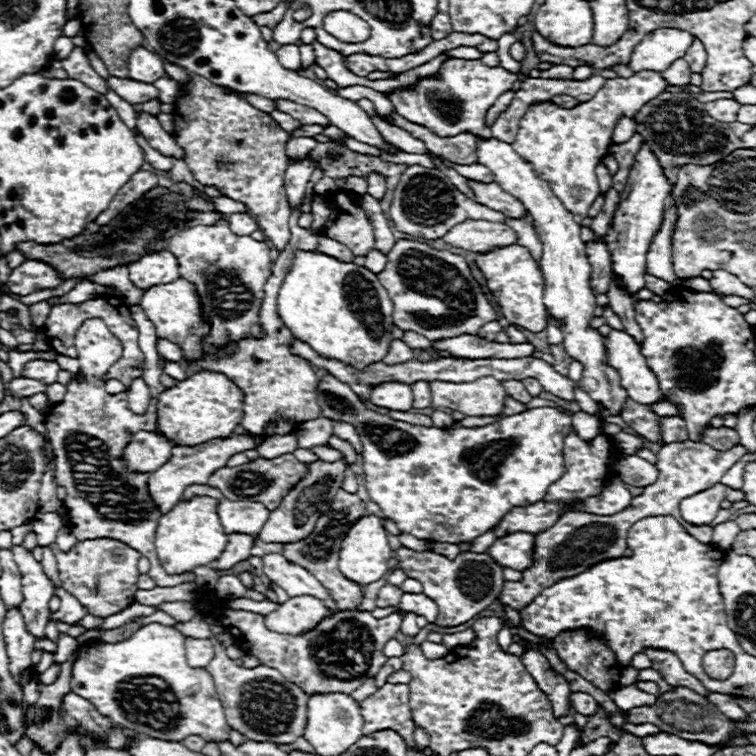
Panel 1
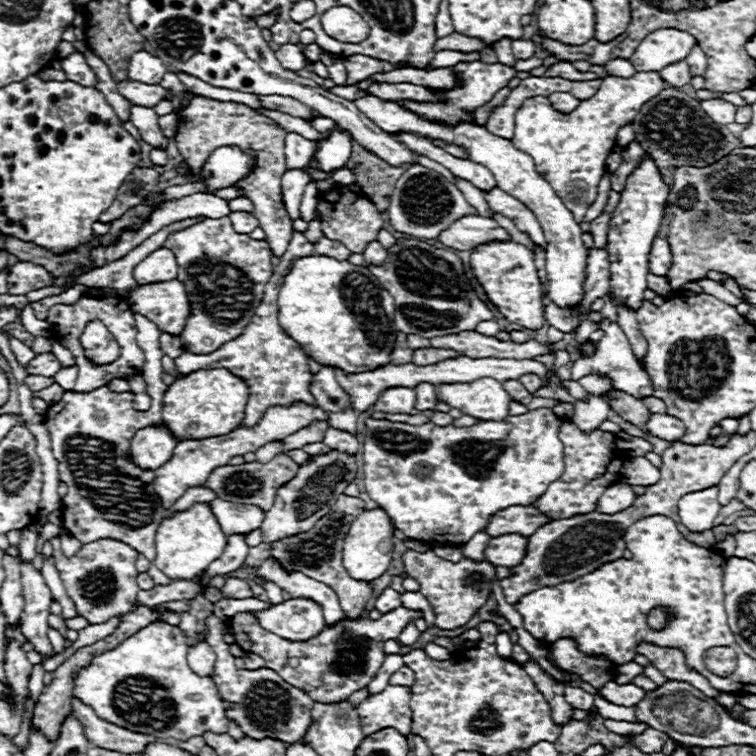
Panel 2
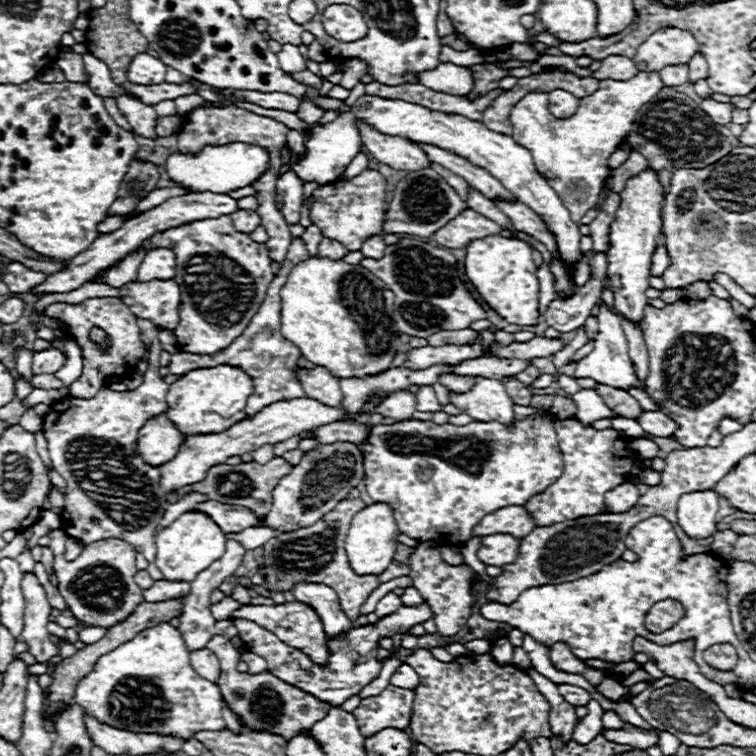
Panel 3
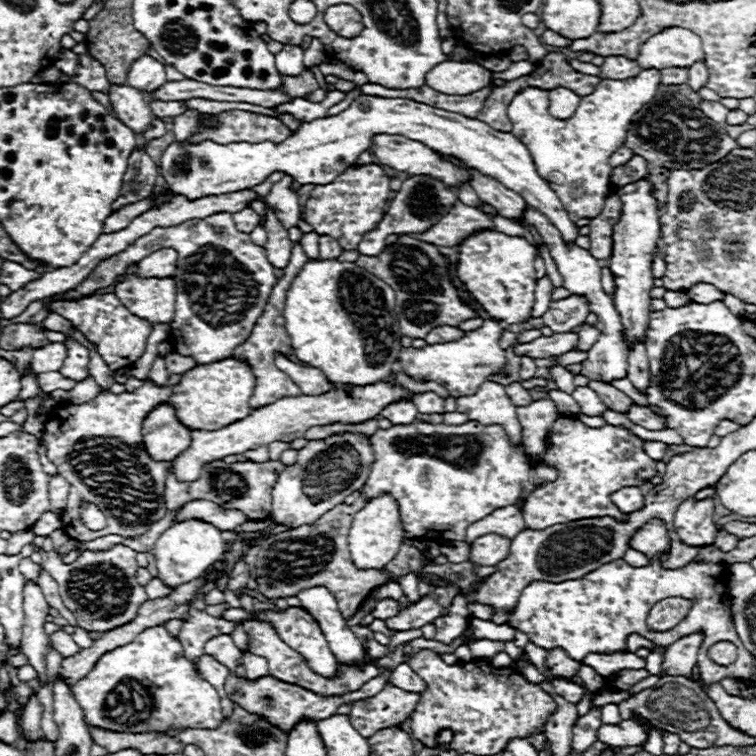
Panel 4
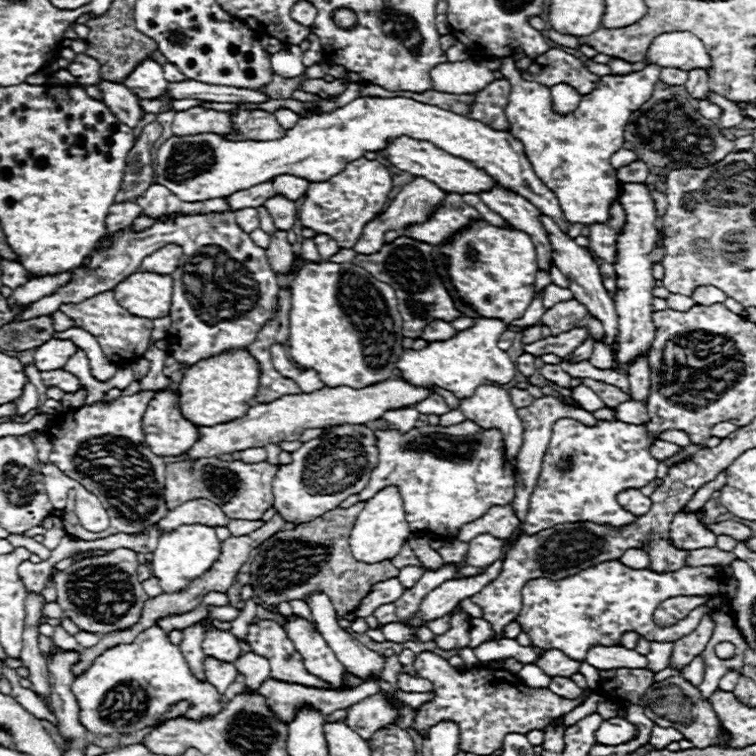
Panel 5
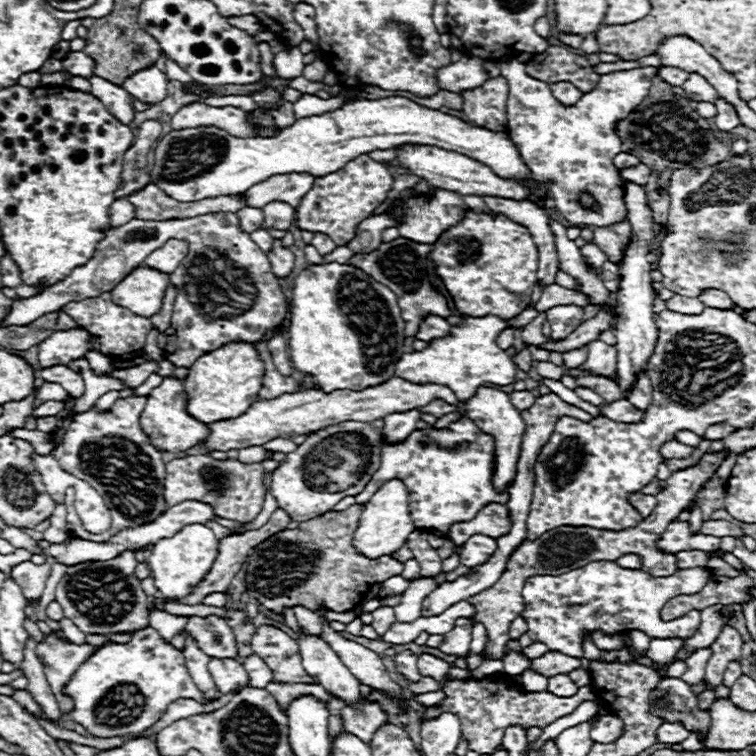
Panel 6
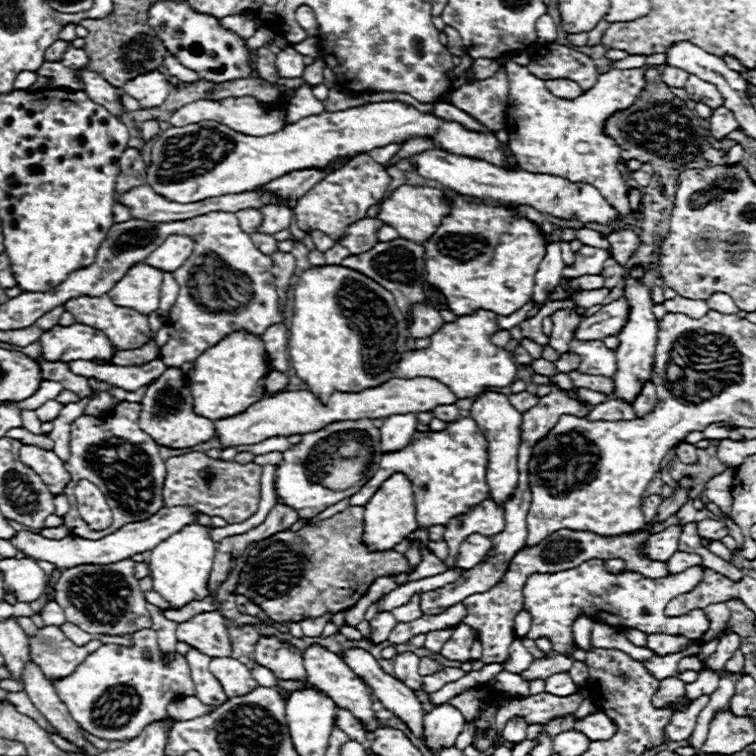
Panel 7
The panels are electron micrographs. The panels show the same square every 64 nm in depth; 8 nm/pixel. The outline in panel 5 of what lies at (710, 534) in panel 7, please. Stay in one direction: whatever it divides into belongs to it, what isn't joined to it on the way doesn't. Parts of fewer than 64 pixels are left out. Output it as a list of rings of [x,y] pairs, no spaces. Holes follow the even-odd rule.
[[[728,520],[728,522],[716,522],[716,524],[710,524],[708,528],[710,528],[716,536],[728,534],[728,536],[732,536],[732,538],[738,540],[738,542],[744,542],[744,540],[748,540],[748,538],[752,536],[752,530],[750,530],[748,526],[744,526],[744,524],[740,524],[740,522],[732,522],[732,520]]]

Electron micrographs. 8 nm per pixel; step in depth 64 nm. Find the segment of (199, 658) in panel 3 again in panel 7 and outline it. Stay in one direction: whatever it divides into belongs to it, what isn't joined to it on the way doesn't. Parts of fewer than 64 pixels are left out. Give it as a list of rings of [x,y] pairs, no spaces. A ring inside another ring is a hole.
[[[212,658],[210,672],[218,678],[228,698],[238,694],[248,694],[250,690],[258,688],[250,670],[236,658]]]

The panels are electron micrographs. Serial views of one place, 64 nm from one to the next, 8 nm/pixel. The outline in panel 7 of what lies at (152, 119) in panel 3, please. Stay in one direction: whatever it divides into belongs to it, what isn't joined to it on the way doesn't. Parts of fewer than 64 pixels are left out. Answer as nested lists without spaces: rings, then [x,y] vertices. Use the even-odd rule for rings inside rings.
[[[80,70],[80,72],[76,72],[76,76],[86,84],[84,92],[90,94],[90,98],[94,98],[94,102],[106,106],[106,110],[110,110],[118,118],[124,114],[124,108],[120,102],[122,90],[110,86],[100,74],[94,74],[90,70]]]

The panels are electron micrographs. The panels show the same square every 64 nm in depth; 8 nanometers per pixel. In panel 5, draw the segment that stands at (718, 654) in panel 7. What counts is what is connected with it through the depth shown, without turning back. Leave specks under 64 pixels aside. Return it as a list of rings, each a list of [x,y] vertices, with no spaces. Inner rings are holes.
[[[620,560],[602,562],[590,570],[582,570],[576,576],[562,580],[534,578],[522,590],[522,610],[518,612],[516,622],[522,626],[532,640],[532,646],[544,650],[562,650],[566,656],[582,662],[586,652],[592,646],[620,646],[620,638],[624,632],[638,632],[650,642],[674,642],[696,630],[704,614],[710,614],[714,620],[714,632],[710,642],[706,644],[704,658],[704,680],[698,686],[702,696],[708,698],[716,688],[720,678],[728,670],[742,672],[744,668],[744,650],[746,644],[730,616],[730,606],[720,596],[720,578],[722,572],[716,566],[686,566],[676,572],[654,572],[650,568],[634,570],[624,566]],[[672,596],[712,596],[712,600],[698,611],[691,611],[688,618],[676,622],[668,628],[658,628],[652,620],[654,608]],[[718,642],[732,642],[736,646],[736,656],[730,660],[720,660],[714,654],[714,646]]]

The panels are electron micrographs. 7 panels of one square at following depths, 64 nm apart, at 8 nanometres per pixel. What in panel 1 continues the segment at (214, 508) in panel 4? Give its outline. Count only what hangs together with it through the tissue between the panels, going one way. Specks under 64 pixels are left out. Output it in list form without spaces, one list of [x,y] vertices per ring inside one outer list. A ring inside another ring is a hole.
[[[220,500],[218,516],[222,520],[222,526],[226,534],[242,532],[250,536],[258,536],[264,528],[270,510],[262,502],[232,502],[232,500]]]

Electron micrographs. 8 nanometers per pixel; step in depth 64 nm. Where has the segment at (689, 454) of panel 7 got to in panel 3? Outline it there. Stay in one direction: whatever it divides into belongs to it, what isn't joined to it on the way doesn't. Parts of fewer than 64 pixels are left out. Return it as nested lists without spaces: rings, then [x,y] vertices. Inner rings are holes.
[[[628,438],[628,440],[630,440],[630,448],[636,450],[640,456],[644,456],[644,458],[658,456],[658,446],[656,446],[656,442],[646,440],[646,438]]]

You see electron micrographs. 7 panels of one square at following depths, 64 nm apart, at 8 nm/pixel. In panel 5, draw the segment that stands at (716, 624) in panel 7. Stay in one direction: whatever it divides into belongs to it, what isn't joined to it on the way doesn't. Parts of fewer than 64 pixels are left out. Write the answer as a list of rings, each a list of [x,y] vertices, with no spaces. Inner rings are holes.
[[[704,618],[692,634],[674,642],[674,650],[670,654],[670,664],[668,666],[670,668],[680,668],[680,670],[686,668],[704,650],[710,636],[712,636],[712,622],[710,622],[710,618]]]

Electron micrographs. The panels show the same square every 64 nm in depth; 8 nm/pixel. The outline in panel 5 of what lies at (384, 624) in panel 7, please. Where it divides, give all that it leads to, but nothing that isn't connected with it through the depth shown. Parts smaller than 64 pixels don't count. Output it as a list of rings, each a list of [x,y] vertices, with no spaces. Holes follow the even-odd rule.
[[[394,602],[378,606],[378,608],[374,610],[374,616],[376,616],[376,620],[378,620],[380,624],[386,624],[386,622],[396,622],[396,606],[394,606]]]

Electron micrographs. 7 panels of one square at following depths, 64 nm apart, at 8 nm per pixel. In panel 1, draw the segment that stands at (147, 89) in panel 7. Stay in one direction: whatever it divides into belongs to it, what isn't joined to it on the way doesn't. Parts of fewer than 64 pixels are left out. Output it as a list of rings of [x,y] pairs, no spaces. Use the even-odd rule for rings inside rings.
[[[144,46],[130,52],[130,56],[128,56],[128,78],[130,80],[152,84],[158,78],[162,78],[164,74],[166,74],[164,64],[158,54],[146,50]]]

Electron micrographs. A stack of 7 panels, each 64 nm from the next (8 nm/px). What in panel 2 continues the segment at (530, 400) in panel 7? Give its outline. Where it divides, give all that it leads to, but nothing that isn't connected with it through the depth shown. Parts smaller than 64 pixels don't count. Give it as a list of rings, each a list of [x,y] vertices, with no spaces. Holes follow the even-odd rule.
[[[506,380],[506,382],[502,382],[502,386],[504,386],[504,390],[510,394],[512,400],[518,400],[518,402],[522,402],[522,404],[530,404],[532,394],[530,394],[518,380]]]

